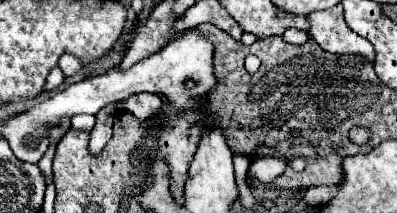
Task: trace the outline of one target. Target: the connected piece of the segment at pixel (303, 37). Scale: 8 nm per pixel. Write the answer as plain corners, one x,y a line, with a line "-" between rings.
291,28
291,30
287,30
287,32
283,34
283,40
289,42
289,44
305,44
305,42
309,40
309,34
307,34
307,32
299,32
297,28
295,28
295,30

